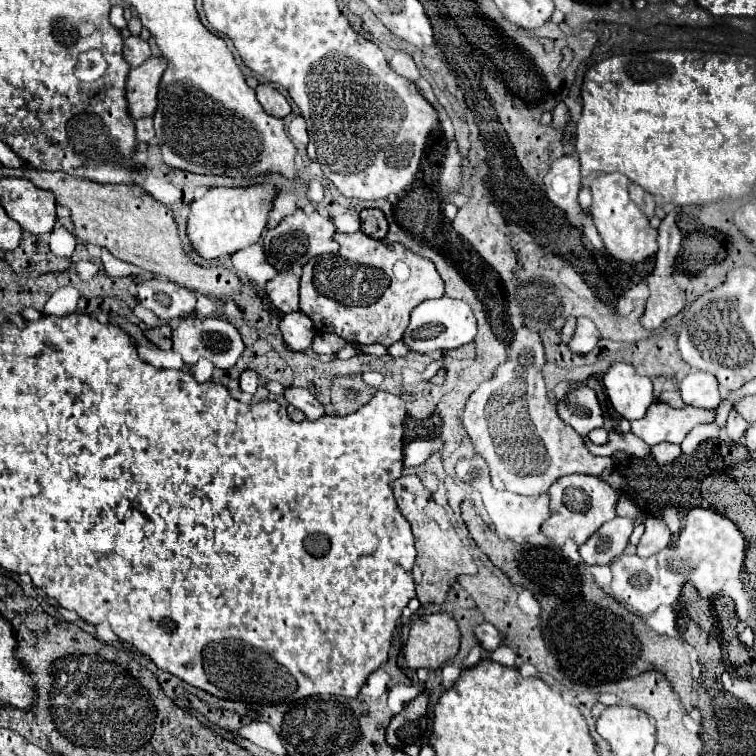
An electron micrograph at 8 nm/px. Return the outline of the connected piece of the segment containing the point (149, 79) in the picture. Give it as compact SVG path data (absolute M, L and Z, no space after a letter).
M150 57L140 67L130 69L126 79L126 101L128 101L128 115L132 119L154 115L158 83L164 69L166 59L162 57Z

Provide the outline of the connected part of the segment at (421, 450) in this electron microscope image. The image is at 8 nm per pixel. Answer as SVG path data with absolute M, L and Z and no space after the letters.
M418 437L404 447L404 467L418 467L434 453L442 451L444 441L440 437Z

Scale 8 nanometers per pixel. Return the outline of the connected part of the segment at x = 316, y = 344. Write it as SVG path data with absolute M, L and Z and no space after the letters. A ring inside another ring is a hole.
M316 333L312 341L312 351L318 355L332 355L340 351L346 345L346 341L334 333Z

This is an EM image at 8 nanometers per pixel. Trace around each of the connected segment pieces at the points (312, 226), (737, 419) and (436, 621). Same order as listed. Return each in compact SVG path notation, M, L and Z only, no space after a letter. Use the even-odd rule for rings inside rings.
M296 209L292 215L284 217L274 229L268 231L266 239L262 239L264 243L264 255L268 259L268 263L278 269L278 271L294 271L298 273L300 267L310 261L316 255L324 255L324 253L336 253L338 245L332 239L332 235L336 233L334 225L330 223L328 217L322 217L320 213L310 213L306 215L302 209Z
M732 409L730 417L728 417L728 425L726 425L726 433L728 433L730 441L742 445L744 443L744 431L746 431L746 427L748 427L748 423Z
M446 611L424 615L410 627L404 657L410 669L438 669L452 661L460 647L460 631Z

